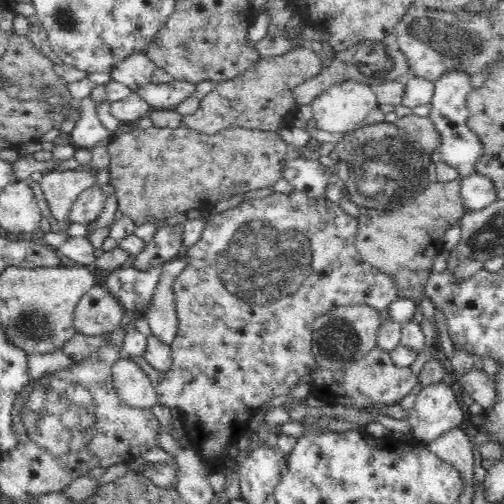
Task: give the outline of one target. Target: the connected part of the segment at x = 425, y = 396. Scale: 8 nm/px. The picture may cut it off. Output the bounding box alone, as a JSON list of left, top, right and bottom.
[406,382,464,444]

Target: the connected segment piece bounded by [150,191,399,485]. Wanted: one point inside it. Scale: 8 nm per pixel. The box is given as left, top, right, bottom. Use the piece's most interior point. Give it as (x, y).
(262, 272)

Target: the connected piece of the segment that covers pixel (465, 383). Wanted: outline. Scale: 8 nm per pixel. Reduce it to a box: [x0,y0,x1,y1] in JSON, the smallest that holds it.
[455,367,496,409]

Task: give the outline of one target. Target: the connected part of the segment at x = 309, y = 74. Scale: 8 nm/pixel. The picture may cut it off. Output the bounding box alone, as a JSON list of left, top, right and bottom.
[183,45,325,136]

